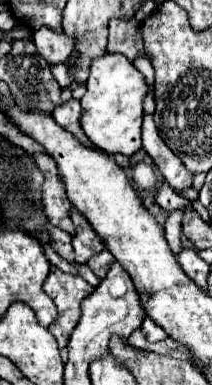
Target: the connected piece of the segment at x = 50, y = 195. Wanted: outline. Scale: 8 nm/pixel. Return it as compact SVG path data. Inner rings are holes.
M34 155L34 161L38 165L38 169L44 173L44 185L42 185L42 203L46 209L46 215L50 219L50 223L54 227L60 227L62 231L74 235L74 225L70 219L70 211L74 209L68 201L66 189L62 185L60 173L58 173L58 165L52 157L48 155Z

